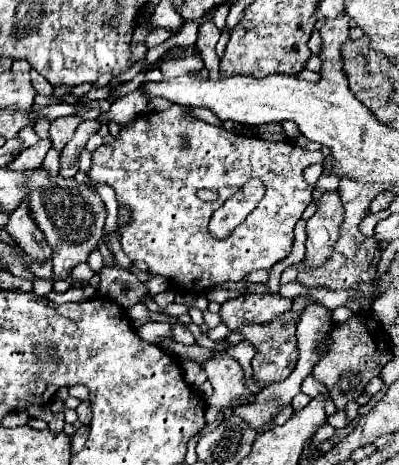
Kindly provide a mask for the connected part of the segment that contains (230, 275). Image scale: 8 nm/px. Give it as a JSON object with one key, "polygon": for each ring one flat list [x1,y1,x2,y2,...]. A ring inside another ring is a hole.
{"polygon":[[171,105,169,109,163,109,163,111,153,111,153,113,139,115,135,121,131,121,127,127,121,129,119,137,117,137,113,143,97,147,97,149,93,151,93,165,91,165,89,177,91,177,95,183,105,183,105,185,113,187,119,205,129,209,127,221,125,221,123,225,117,223,117,231,119,231,119,235,121,235,121,245,123,245,125,255,127,255,133,263,135,263,135,261,147,263,151,273,167,277,173,285,177,285,177,287,181,287,181,289,185,289,185,291,201,293,201,291,219,287,219,285,223,285,223,283,227,283,227,281,243,281,251,271,257,271,257,269,271,269,275,263,279,263,281,259,285,259,285,257,291,253,293,239,295,239,293,227,295,227,295,223,301,219,305,207,311,203,311,195,313,195,313,187,307,185,305,179,303,179,303,169,309,167,309,165,313,165,313,163,321,163,323,159,325,159,325,155,323,155,321,151,307,151,307,149,295,145,293,141,287,141,287,139,283,139,283,141,265,141,265,139,259,139,259,137,237,135,237,133,233,133,233,131,227,131,227,129,223,129,223,127,215,127,215,125,211,125,211,123,205,123,205,121,197,119,197,117,193,115,193,107],[181,137,189,139,189,147,181,147],[251,179,261,179,261,181,263,181,263,185,265,185,265,195,263,195,263,199,259,201,259,205,255,207,255,211,251,211,251,215,247,215,247,219,245,219,239,227,233,229,233,233,231,233,227,239,223,239,223,241,213,239,213,237,209,235,209,229,207,229,213,211,219,209,219,207,221,207,229,197,233,197,239,189,243,189,243,185,245,185,247,181,251,181],[201,189,217,191,219,199,217,199,217,201,203,201,203,199,199,199,199,197,197,197,197,191,201,191]]}

